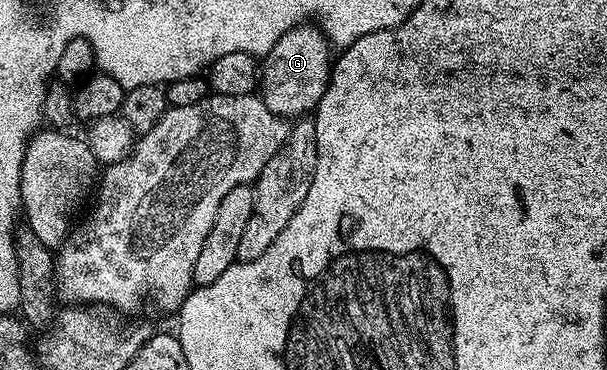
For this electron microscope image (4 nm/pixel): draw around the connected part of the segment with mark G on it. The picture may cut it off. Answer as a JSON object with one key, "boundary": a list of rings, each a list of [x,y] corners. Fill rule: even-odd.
{"boundary":[[[313,23],[298,25],[280,35],[266,52],[259,68],[258,95],[273,114],[287,119],[316,109],[329,81],[332,46]]]}

